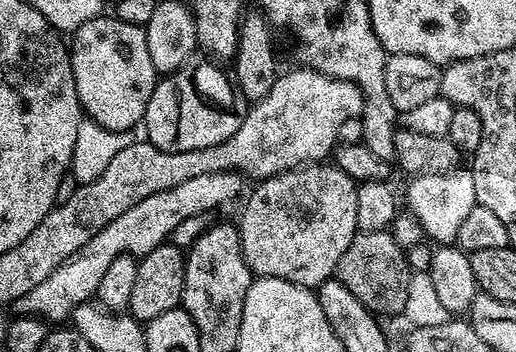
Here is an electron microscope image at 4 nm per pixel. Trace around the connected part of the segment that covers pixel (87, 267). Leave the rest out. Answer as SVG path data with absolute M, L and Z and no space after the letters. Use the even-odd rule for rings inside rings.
M235 173L199 175L197 179L187 179L176 187L168 187L168 191L156 191L156 195L140 199L136 207L128 207L120 219L108 223L108 227L97 233L76 256L56 267L56 271L52 271L52 275L48 275L40 287L32 287L28 295L21 297L16 303L17 312L33 315L47 323L65 322L62 320L65 317L67 320L77 305L87 304L97 294L100 279L104 279L104 271L108 271L114 259L127 255L135 259L145 257L157 245L167 244L184 219L201 213L212 213L220 205L228 204L238 192L243 192L242 184L243 178Z

